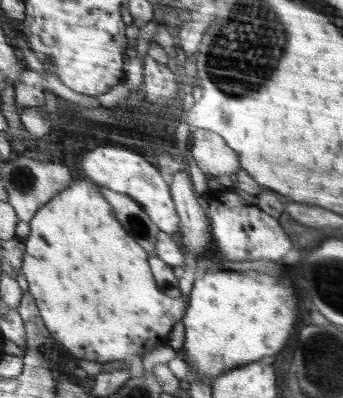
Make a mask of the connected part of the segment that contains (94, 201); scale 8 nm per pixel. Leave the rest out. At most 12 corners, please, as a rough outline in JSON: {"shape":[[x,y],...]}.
{"shape":[[102,187],[31,221],[23,271],[54,339],[129,362],[187,317]]}

